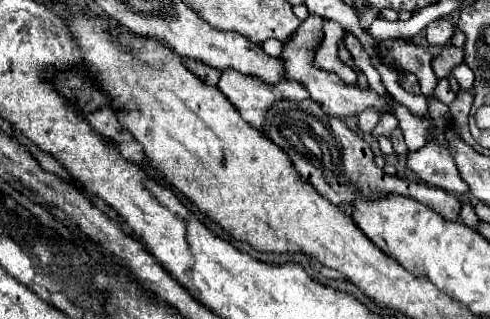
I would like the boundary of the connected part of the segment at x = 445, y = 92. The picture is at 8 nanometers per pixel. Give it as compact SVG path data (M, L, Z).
M443 79L443 83L439 83L439 85L437 85L435 95L437 95L443 103L447 103L447 105L451 105L451 103L453 103L453 99L455 99L455 93L451 91L451 87L449 87L447 79Z

